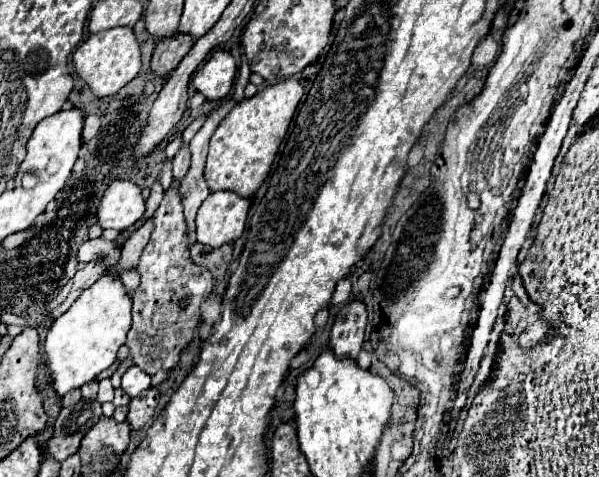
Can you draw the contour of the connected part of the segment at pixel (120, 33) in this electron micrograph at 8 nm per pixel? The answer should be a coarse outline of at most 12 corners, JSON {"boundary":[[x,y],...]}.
{"boundary":[[130,28],[92,34],[72,56],[96,98],[140,72]]}

